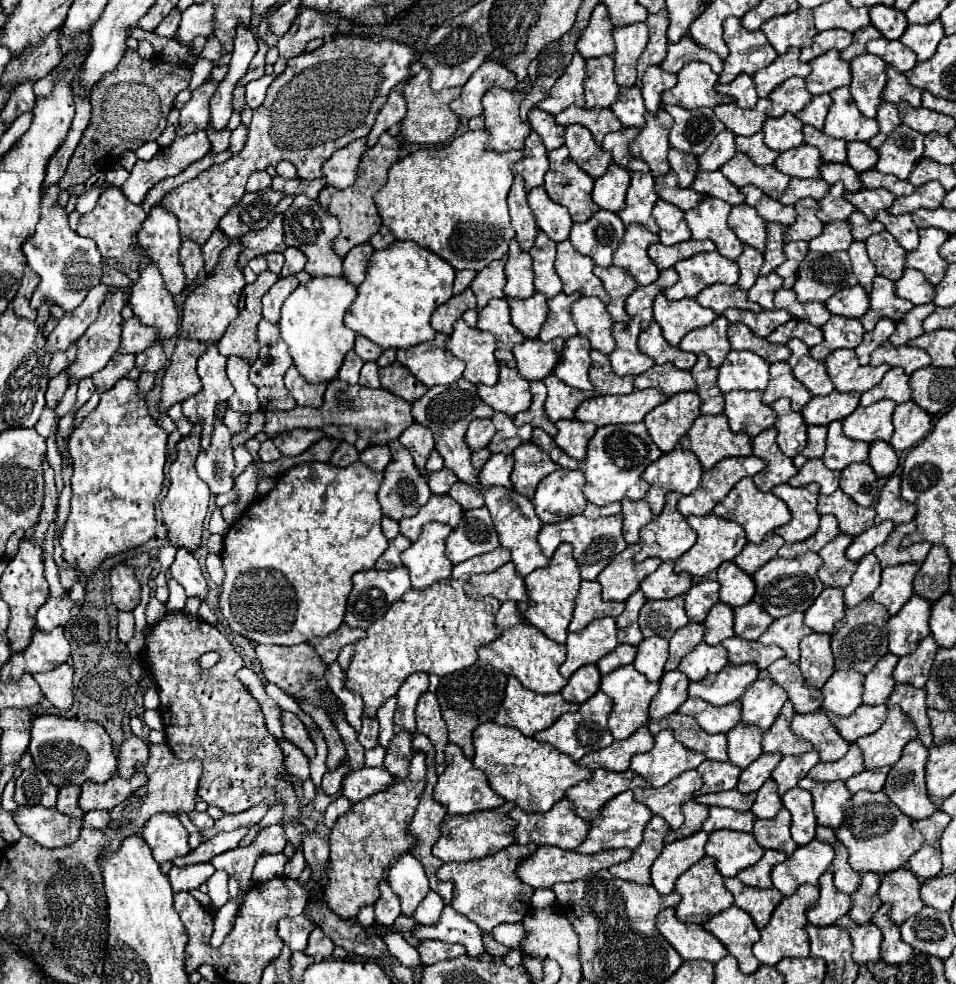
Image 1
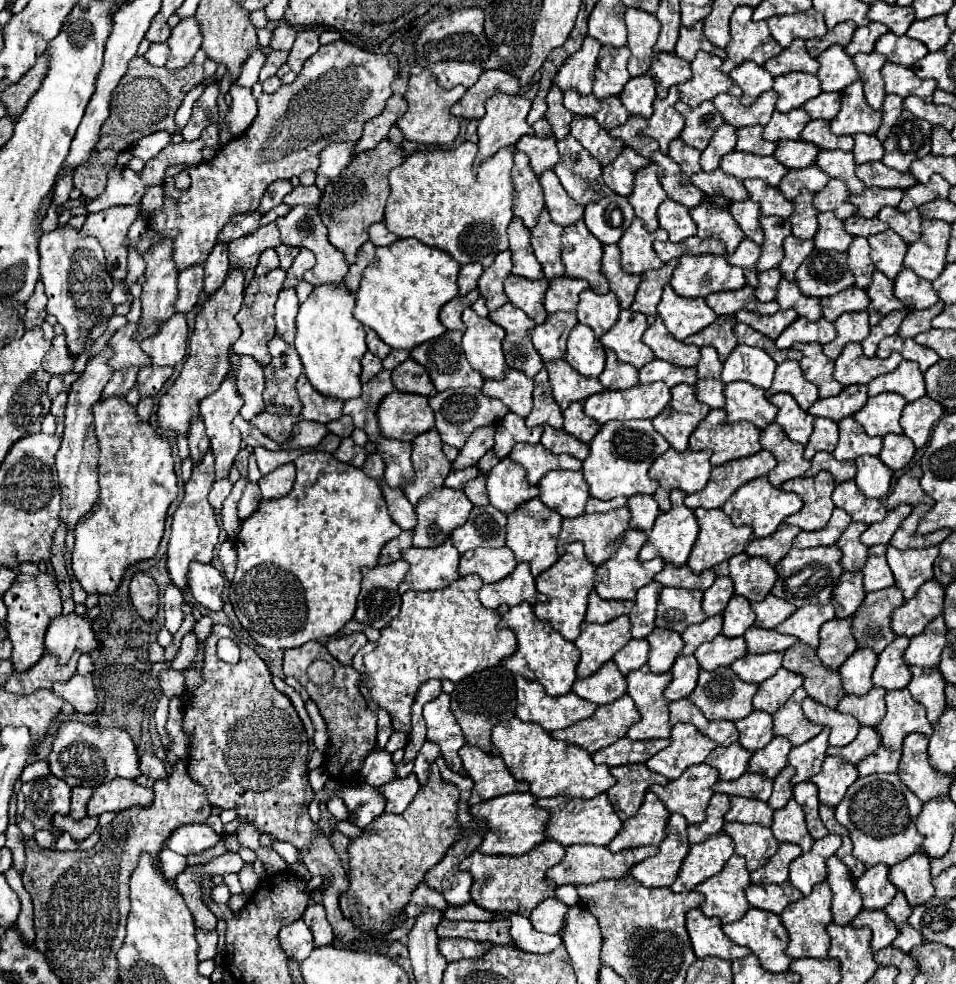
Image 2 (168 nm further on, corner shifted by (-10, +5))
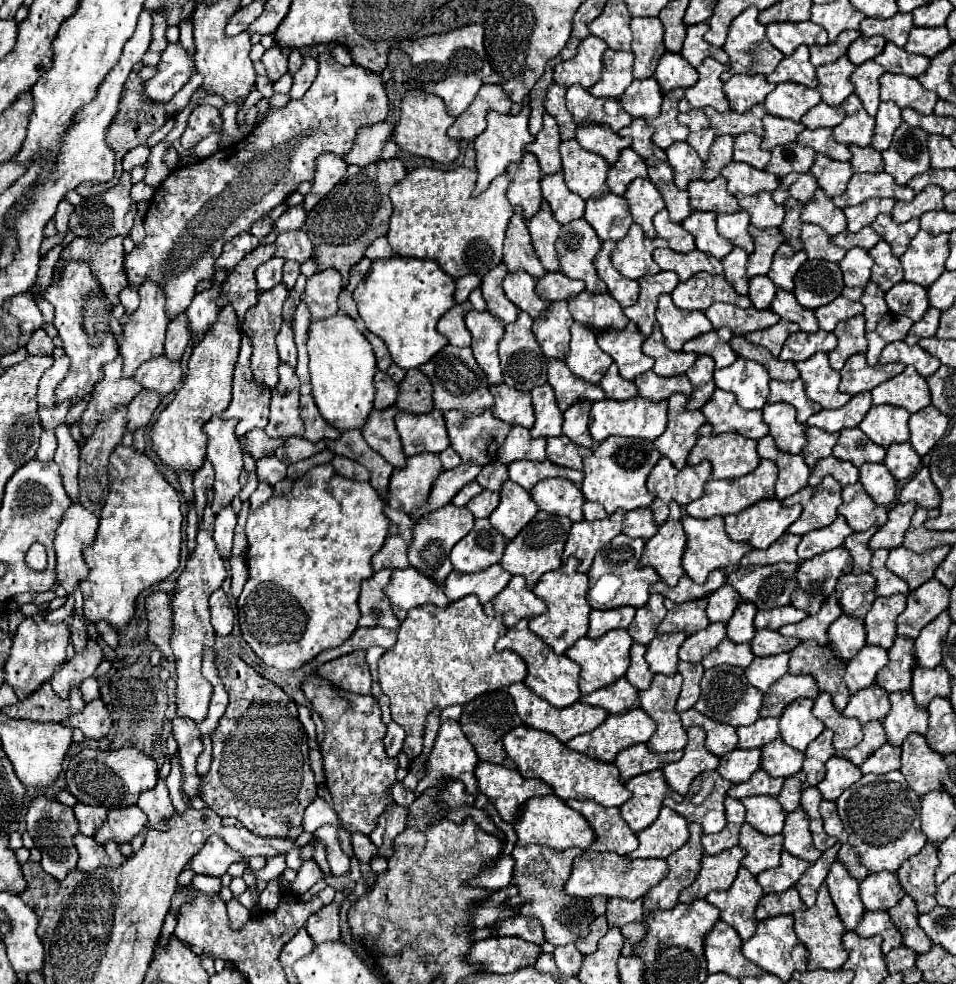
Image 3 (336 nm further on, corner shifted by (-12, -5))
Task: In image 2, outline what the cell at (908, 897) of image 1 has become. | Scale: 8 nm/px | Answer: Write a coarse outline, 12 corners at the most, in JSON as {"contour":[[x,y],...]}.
{"contour":[[922,847],[892,865],[888,877],[912,907],[934,895]]}

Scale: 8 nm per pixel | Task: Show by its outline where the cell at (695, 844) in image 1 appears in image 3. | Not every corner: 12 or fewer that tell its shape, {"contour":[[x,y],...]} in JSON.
{"contour":[[732,847],[704,855],[698,877],[680,893],[680,903],[728,889],[746,851]]}

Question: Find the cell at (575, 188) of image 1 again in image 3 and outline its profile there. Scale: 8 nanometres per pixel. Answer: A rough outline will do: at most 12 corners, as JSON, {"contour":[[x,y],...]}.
{"contour":[[576,139],[560,145],[562,173],[582,199],[610,193],[610,165]]}

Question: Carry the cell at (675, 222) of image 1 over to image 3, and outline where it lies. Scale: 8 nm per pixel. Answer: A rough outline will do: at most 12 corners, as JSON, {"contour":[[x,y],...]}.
{"contour":[[666,209],[654,215],[658,237],[672,251],[690,253],[694,237],[672,223]]}

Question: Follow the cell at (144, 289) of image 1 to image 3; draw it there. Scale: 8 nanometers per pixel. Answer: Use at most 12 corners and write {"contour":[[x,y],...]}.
{"contour":[[166,355],[142,363],[134,379],[168,395],[182,379],[180,361]]}

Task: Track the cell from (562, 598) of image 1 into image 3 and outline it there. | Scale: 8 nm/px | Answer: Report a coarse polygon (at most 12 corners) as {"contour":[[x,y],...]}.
{"contour":[[572,557],[532,591],[530,629],[558,655],[588,631],[588,575]]}

